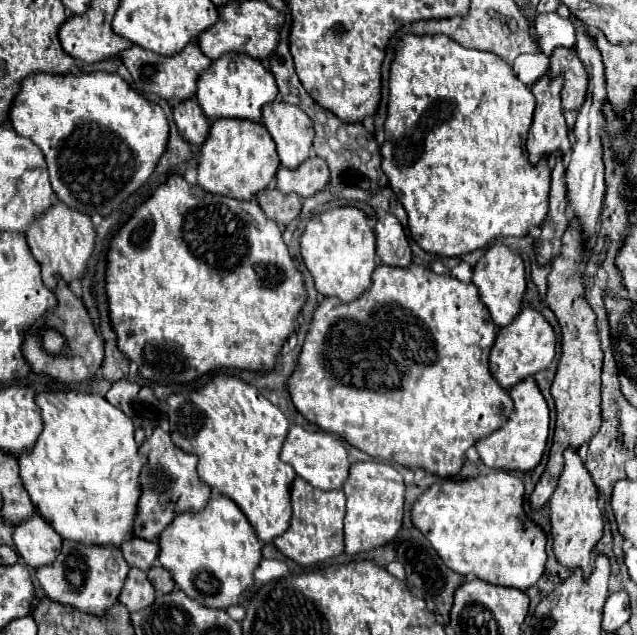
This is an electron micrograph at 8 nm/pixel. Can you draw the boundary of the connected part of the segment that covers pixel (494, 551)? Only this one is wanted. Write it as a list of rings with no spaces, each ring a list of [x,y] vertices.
[[[498,470],[490,475],[478,475],[464,481],[434,483],[412,507],[412,523],[428,537],[442,561],[460,575],[474,575],[492,585],[516,587],[526,591],[534,585],[546,567],[546,533],[540,525],[532,523],[524,511],[524,483],[516,475]]]

